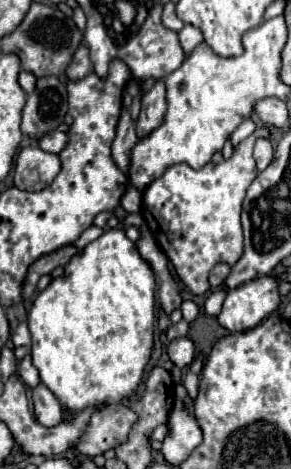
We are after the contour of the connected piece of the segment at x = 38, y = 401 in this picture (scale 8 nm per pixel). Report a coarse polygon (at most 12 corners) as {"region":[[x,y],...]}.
{"region":[[45,384],[33,388],[37,420],[63,422],[63,406]]}

